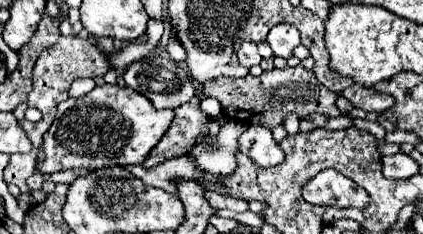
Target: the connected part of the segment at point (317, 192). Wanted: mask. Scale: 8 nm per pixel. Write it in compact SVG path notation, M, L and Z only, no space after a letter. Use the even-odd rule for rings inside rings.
M326 169L314 175L302 187L302 197L312 205L356 207L356 209L364 209L370 201L370 195L362 187L358 187L348 177L338 175L334 169Z

